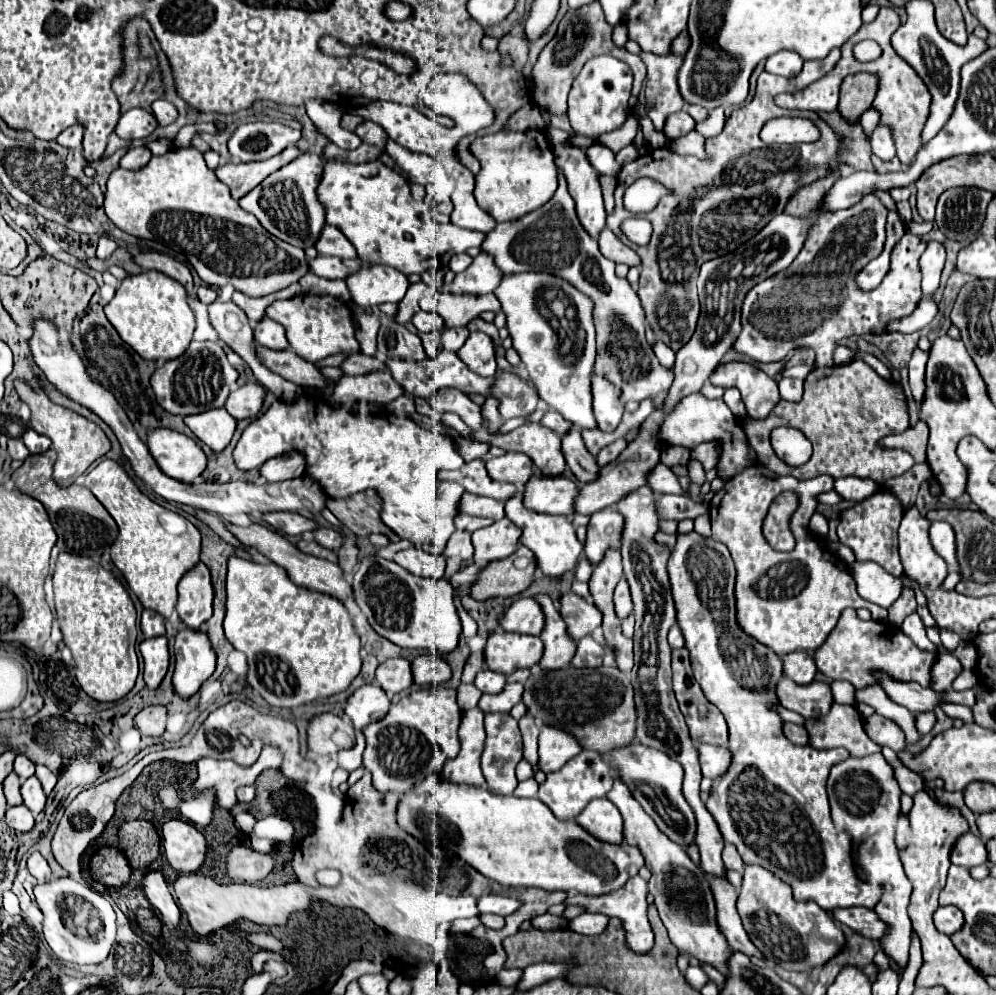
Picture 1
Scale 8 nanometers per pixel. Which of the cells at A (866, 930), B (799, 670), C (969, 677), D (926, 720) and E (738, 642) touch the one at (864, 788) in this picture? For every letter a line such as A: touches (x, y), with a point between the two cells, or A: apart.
A: touches (883, 921)
B: apart
C: apart
D: apart
E: touches (853, 859)

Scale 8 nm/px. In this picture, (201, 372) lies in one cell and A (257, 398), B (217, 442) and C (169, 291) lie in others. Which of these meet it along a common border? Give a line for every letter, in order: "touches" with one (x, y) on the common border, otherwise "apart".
A: touches (229, 394)
B: touches (204, 411)
C: touches (181, 354)

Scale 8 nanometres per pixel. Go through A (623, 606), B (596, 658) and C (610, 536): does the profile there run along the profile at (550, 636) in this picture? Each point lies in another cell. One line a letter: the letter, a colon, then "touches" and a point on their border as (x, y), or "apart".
A: apart
B: touches (574, 653)
C: apart

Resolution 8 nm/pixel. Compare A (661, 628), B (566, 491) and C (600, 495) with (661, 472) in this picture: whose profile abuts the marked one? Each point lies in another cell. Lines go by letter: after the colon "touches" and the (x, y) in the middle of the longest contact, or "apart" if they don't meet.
A: touches (653, 490)
B: apart
C: touches (649, 472)

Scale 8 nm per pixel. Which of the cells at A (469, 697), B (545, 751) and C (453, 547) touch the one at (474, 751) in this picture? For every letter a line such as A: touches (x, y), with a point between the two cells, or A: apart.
A: touches (469, 709)
B: apart
C: apart

